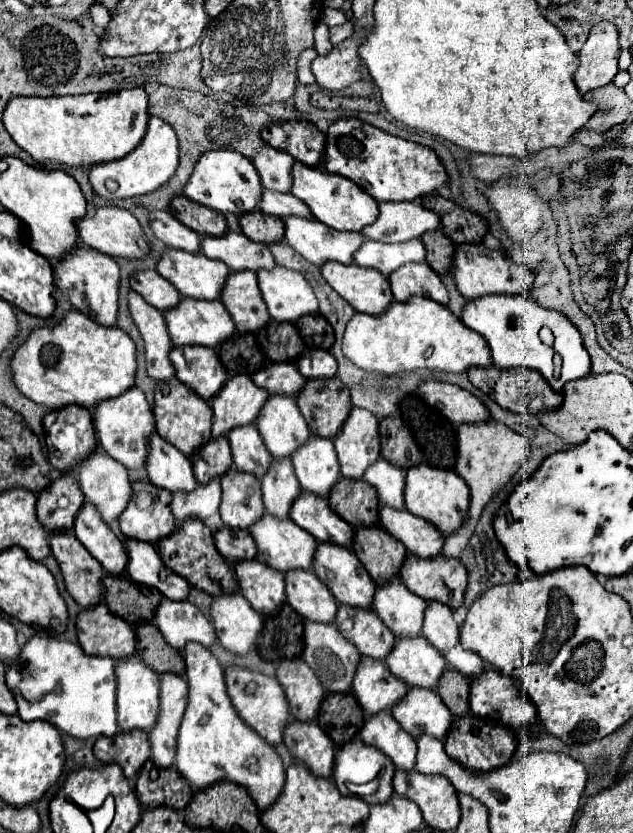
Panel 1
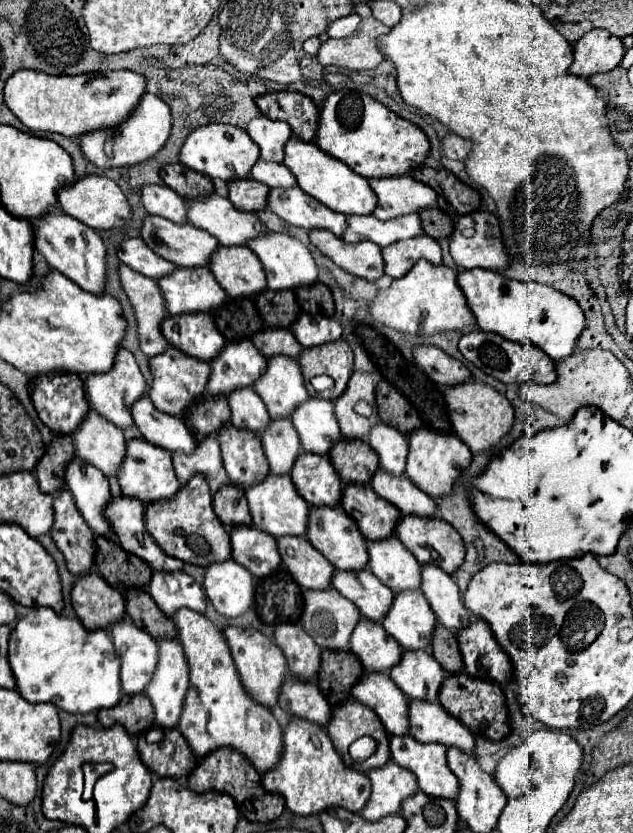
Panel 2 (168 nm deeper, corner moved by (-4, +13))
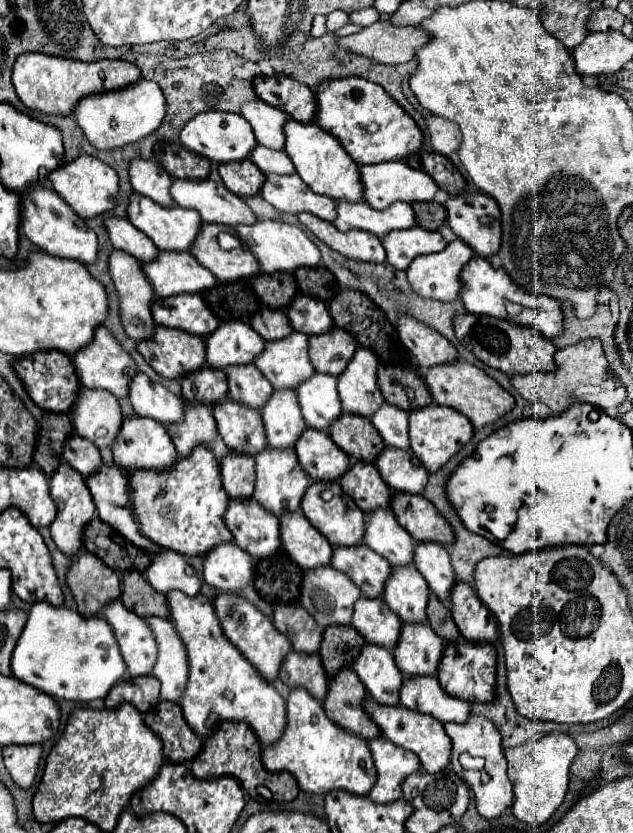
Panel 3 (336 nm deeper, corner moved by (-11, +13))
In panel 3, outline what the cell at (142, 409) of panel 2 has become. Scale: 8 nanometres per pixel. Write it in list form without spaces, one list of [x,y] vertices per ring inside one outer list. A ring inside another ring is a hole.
[[[144,372],[132,378],[128,398],[138,416],[148,416],[162,424],[180,422],[182,418],[182,400],[164,384],[150,380]]]

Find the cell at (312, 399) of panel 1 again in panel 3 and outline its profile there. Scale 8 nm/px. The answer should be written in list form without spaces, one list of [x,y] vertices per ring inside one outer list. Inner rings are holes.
[[[332,328],[326,334],[314,334],[308,340],[310,344],[310,360],[316,372],[324,374],[342,374],[348,366],[350,358],[356,352],[356,342],[346,330]]]

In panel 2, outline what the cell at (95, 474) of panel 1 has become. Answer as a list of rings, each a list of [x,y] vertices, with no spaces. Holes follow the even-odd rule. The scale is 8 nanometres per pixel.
[[[91,410],[73,434],[73,444],[75,454],[83,458],[83,462],[99,468],[107,478],[117,476],[123,456],[127,454],[123,430]]]

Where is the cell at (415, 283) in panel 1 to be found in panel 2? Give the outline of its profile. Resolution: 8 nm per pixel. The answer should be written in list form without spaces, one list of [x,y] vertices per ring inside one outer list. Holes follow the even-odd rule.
[[[423,234],[383,248],[383,260],[387,276],[403,278],[419,260],[427,260],[435,266],[441,264],[441,248],[433,238]]]

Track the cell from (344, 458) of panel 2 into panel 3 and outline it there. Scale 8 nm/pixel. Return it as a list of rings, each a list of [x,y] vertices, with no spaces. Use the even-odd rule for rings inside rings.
[[[342,414],[334,426],[330,426],[330,438],[346,450],[352,460],[374,462],[382,452],[384,442],[378,430],[374,430],[370,418],[358,418],[358,414]]]

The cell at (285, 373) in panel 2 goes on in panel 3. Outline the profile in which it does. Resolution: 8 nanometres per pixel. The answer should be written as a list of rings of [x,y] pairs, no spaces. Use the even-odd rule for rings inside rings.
[[[298,332],[266,342],[266,350],[258,354],[254,364],[276,390],[296,388],[300,382],[308,380],[310,374],[314,374],[314,366],[308,358],[308,336]]]

